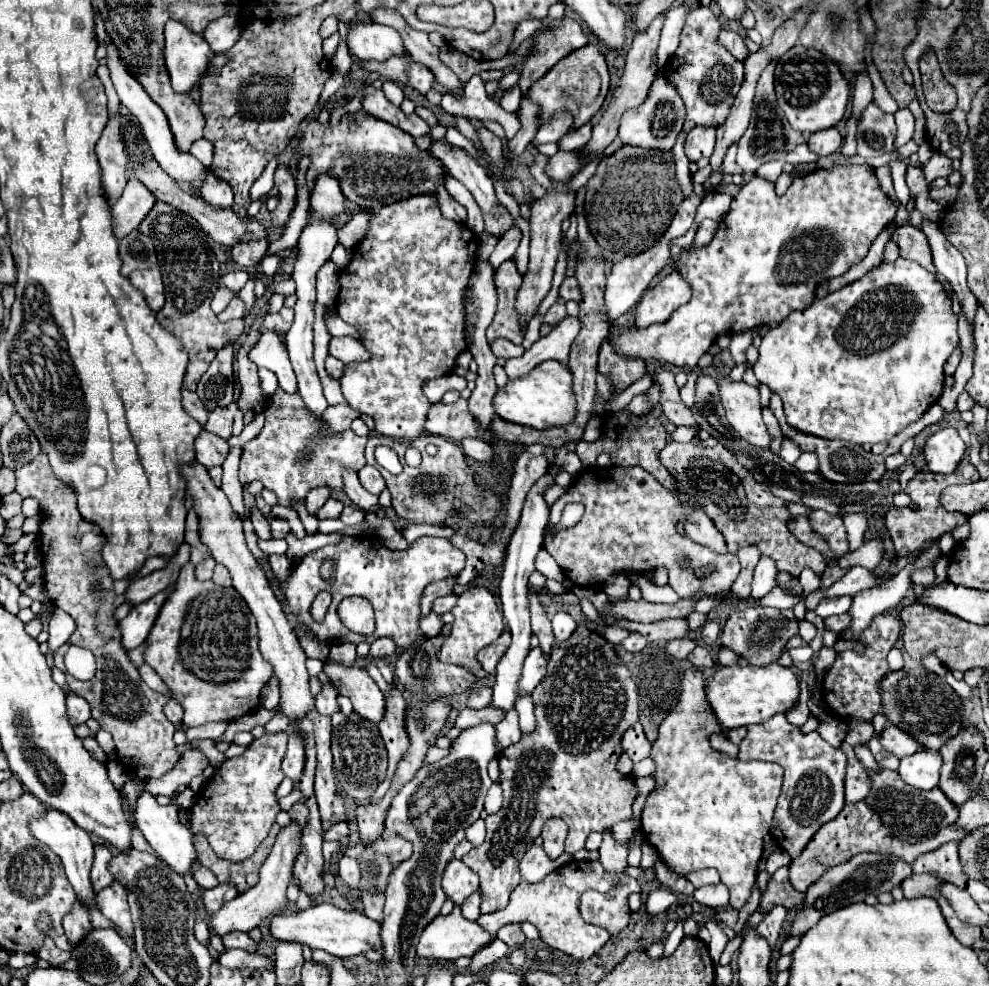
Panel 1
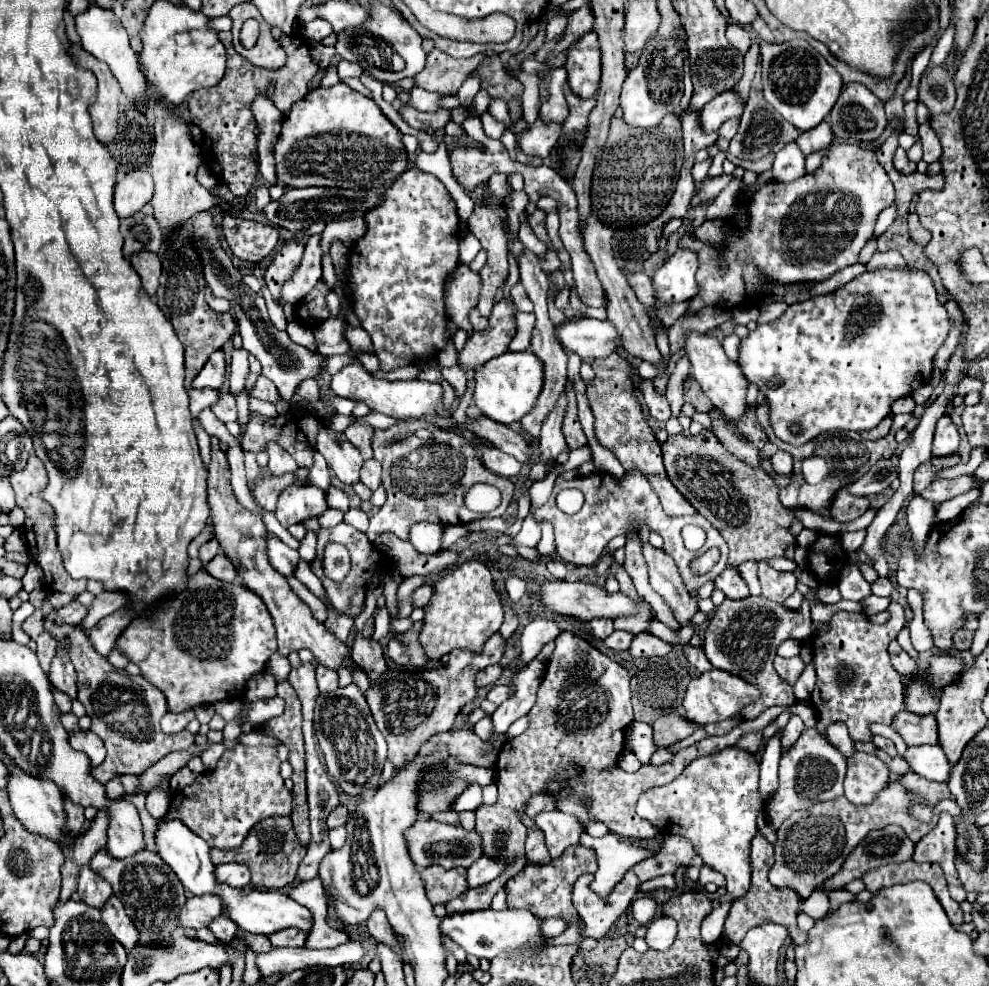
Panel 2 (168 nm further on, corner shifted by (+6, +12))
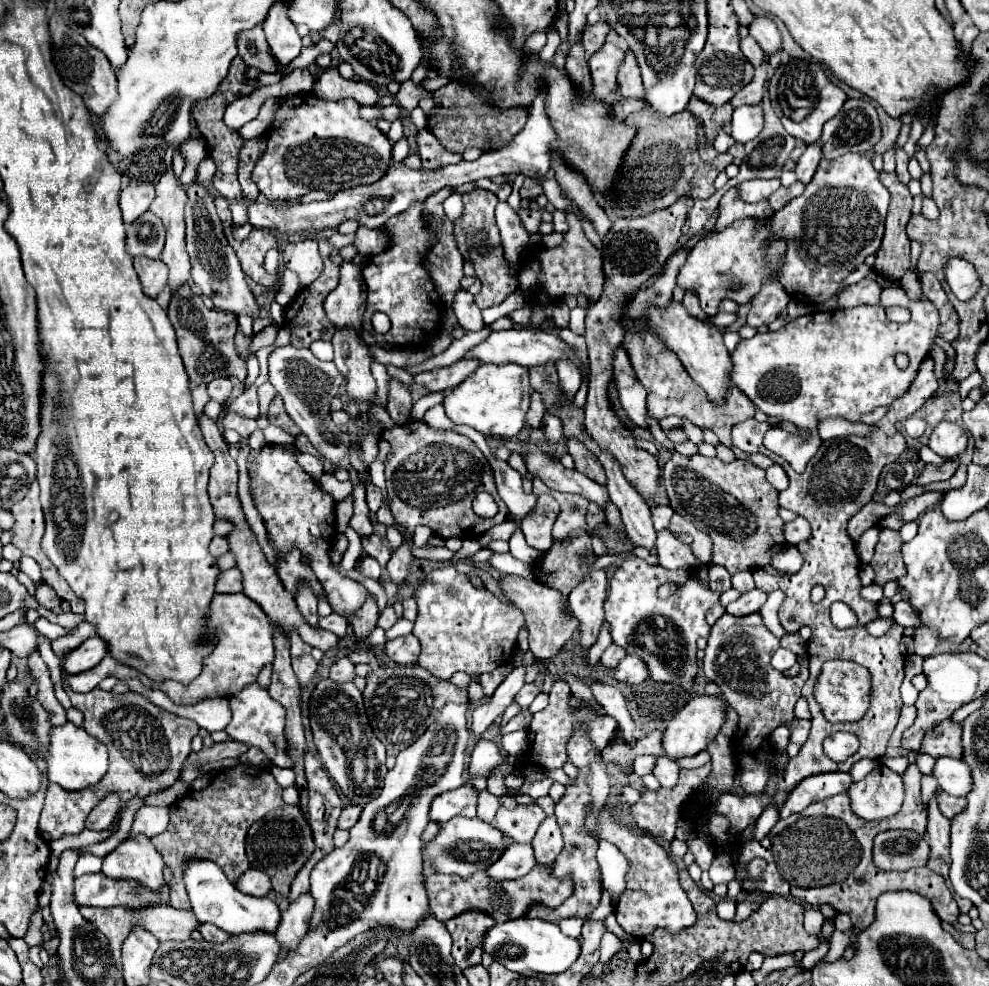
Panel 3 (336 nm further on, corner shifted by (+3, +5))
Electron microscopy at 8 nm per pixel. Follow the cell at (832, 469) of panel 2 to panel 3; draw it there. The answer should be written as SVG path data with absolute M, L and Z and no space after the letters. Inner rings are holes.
M927 357L923 363L921 363L921 369L913 381L913 385L909 387L909 393L905 393L905 397L897 399L891 407L889 407L889 413L881 419L881 425L875 427L875 431L869 435L869 437L855 437L855 435L849 435L849 437L843 437L843 439L831 439L831 441L825 441L817 455L809 461L807 465L807 471L803 475L797 475L789 463L785 463L779 455L771 453L769 449L763 447L763 435L771 428L768 422L757 421L757 419L747 419L743 423L737 423L733 427L733 445L739 447L741 451L747 451L747 453L765 453L767 457L771 457L775 463L783 463L783 467L787 469L787 475L789 475L789 487L785 491L779 493L779 505L783 509L789 509L789 511L797 511L797 515L803 515L809 525L811 525L811 537L809 541L805 543L799 543L797 549L799 553L803 555L805 563L803 567L793 573L793 575L771 575L764 569L755 569L752 572L755 585L759 589L763 589L765 593L769 591L775 591L775 589L781 589L787 599L781 603L779 607L779 621L781 625L785 627L785 631L795 631L797 629L797 623L799 627L801 625L809 625L811 627L811 641L807 643L807 653L809 653L809 663L811 663L811 675L807 679L807 683L803 685L803 697L809 701L809 709L811 709L811 721L813 721L813 727L811 727L811 735L807 739L807 743L801 747L799 755L795 759L789 761L785 773L783 773L783 779L779 779L777 783L775 781L769 781L767 783L767 797L759 797L759 795L749 795L745 799L739 799L739 797L733 797L731 793L723 793L719 795L719 799L713 803L713 809L717 809L717 813L725 813L725 817L729 817L729 821L733 821L733 833L741 835L741 831L753 823L755 819L759 819L759 815L763 813L763 809L769 805L769 801L775 797L775 803L777 807L783 805L789 789L793 789L793 785L797 785L797 781L813 775L813 773L821 773L821 771L849 771L851 765L863 757L871 757L871 759L879 759L885 755L885 749L887 749L887 743L891 739L891 733L899 721L899 713L901 713L901 707L903 707L903 701L901 701L901 695L899 695L899 687L903 683L903 663L905 663L905 657L899 653L899 641L903 637L903 627L901 625L893 625L883 637L871 637L863 625L871 619L877 617L875 613L875 605L869 603L869 601L861 601L859 597L859 557L855 553L855 543L853 539L847 535L847 521L865 505L871 501L873 493L875 493L875 487L877 487L877 479L883 471L883 467L887 463L893 463L899 459L899 455L907 449L907 441L905 437L901 435L901 431L895 429L895 421L901 421L905 417L911 417L929 397L935 395L939 387L939 381L935 379L933 375L933 359ZM815 585L823 585L825 587L825 597L821 603L813 603L809 599L809 591L815 587ZM833 601L843 601L847 603L859 617L859 627L853 627L853 629L837 629L833 623L831 623L831 617L829 617L829 607ZM829 659L849 659L849 661L855 661L863 667L869 669L871 673L871 707L867 709L865 717L855 721L853 723L845 722L833 724L829 723L821 711L821 707L817 705L815 701L815 683L817 683L817 677L821 673L821 667L825 661ZM837 731L846 731L855 733L861 747L855 755L851 755L847 761L843 763L835 763L833 759L829 759L823 751L823 739L831 733L837 733Z

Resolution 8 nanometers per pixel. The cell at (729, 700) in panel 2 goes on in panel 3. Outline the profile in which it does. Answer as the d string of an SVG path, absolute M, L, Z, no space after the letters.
M697 695L693 697L667 725L665 733L663 733L663 747L665 753L673 759L677 757L687 757L687 755L695 755L699 751L703 751L707 747L707 743L719 733L721 725L727 719L727 711L725 711L727 703L723 701L721 695Z

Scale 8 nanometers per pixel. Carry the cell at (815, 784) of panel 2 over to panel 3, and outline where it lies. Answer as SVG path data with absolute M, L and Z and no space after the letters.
M817 773L811 777L805 777L799 785L793 787L793 791L789 791L779 817L785 819L793 813L801 813L805 807L809 807L815 801L833 797L841 791L847 791L851 785L851 775L849 773Z

